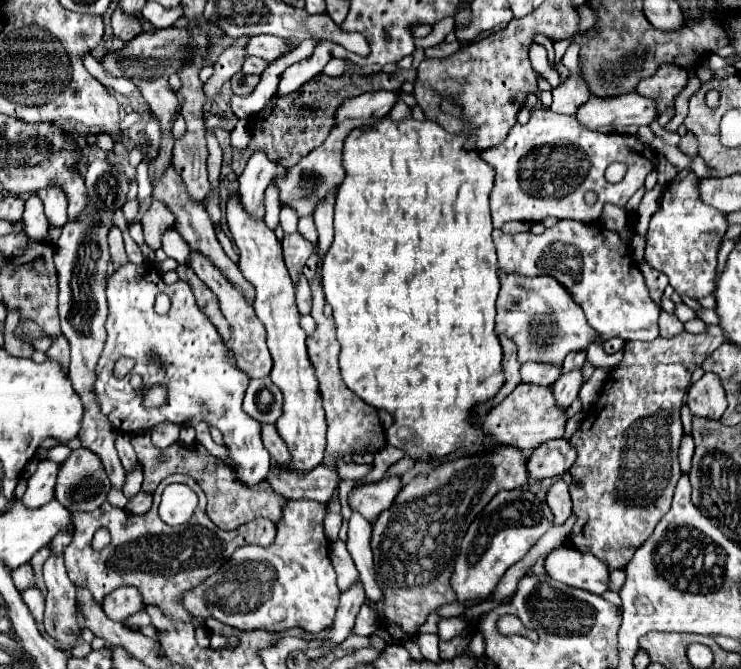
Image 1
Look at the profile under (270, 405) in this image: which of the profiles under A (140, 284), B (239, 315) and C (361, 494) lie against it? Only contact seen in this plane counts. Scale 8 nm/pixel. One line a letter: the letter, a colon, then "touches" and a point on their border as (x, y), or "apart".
A: touches (244, 409)
B: touches (259, 377)
C: apart

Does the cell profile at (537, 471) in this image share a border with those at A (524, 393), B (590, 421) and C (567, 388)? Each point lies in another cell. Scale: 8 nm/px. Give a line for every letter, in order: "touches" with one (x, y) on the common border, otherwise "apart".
A: touches (545, 442)
B: touches (576, 454)
C: apart

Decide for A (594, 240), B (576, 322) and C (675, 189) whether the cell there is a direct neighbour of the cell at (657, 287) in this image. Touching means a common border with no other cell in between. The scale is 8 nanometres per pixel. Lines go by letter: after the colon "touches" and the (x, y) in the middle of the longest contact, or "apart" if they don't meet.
A: touches (646, 285)
B: apart
C: touches (657, 270)

